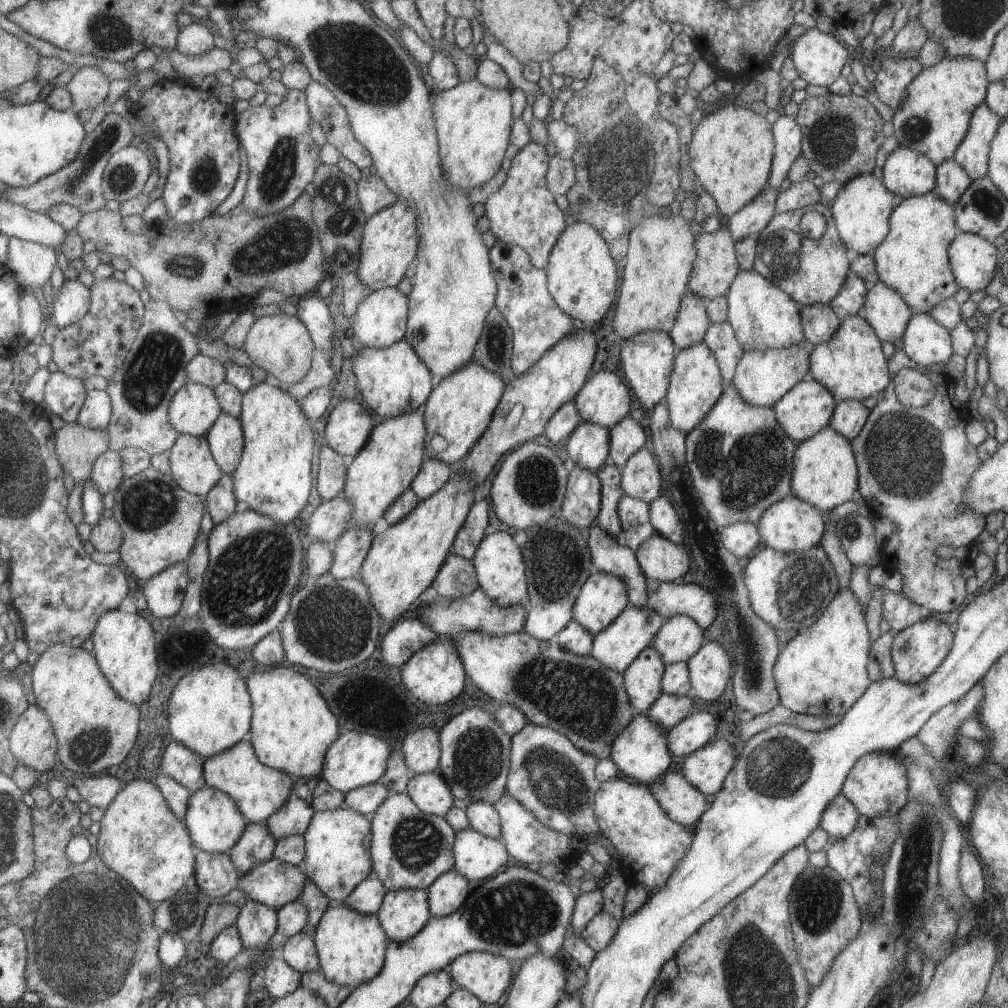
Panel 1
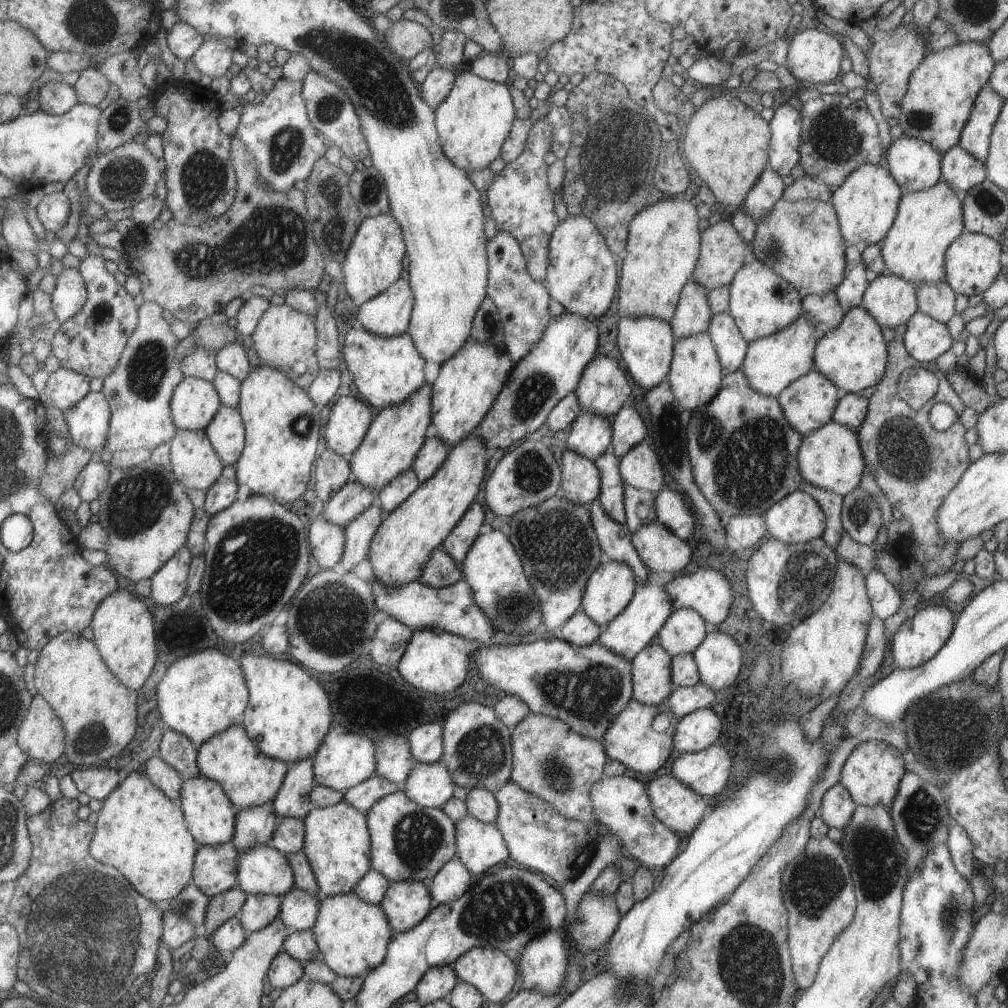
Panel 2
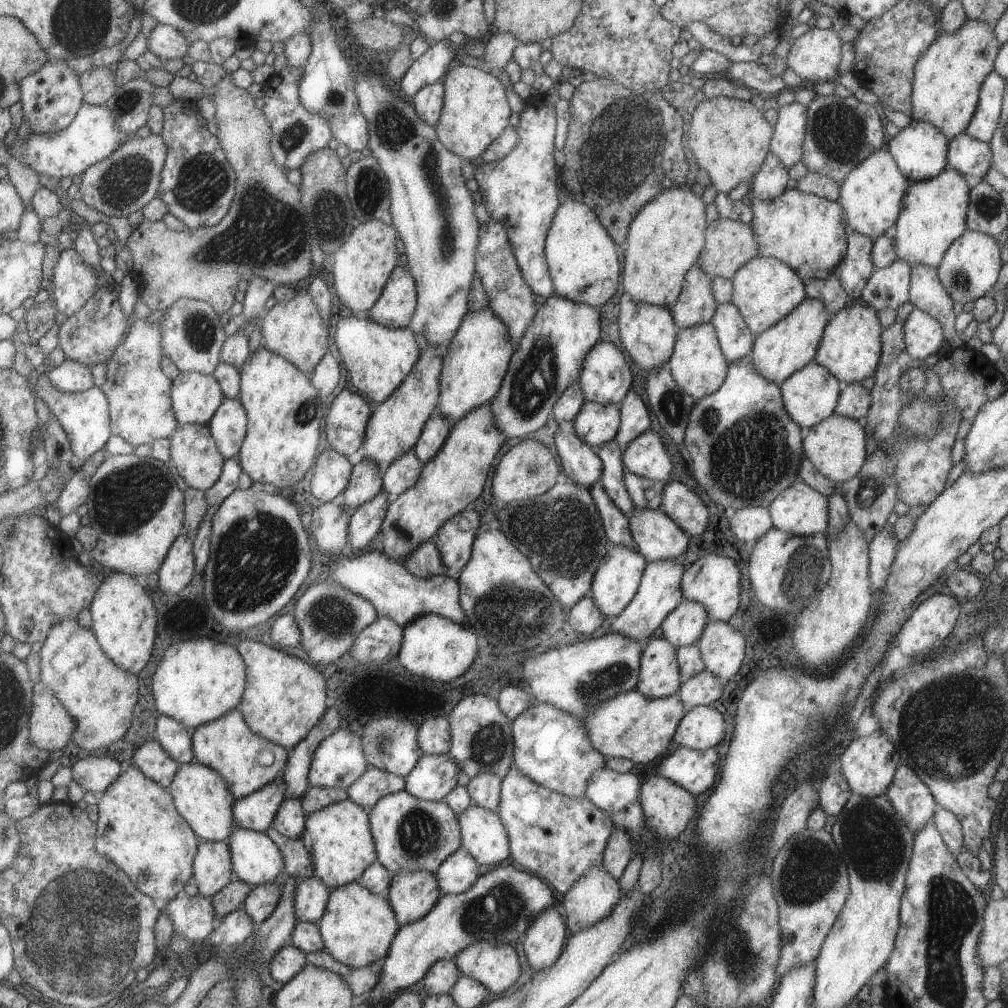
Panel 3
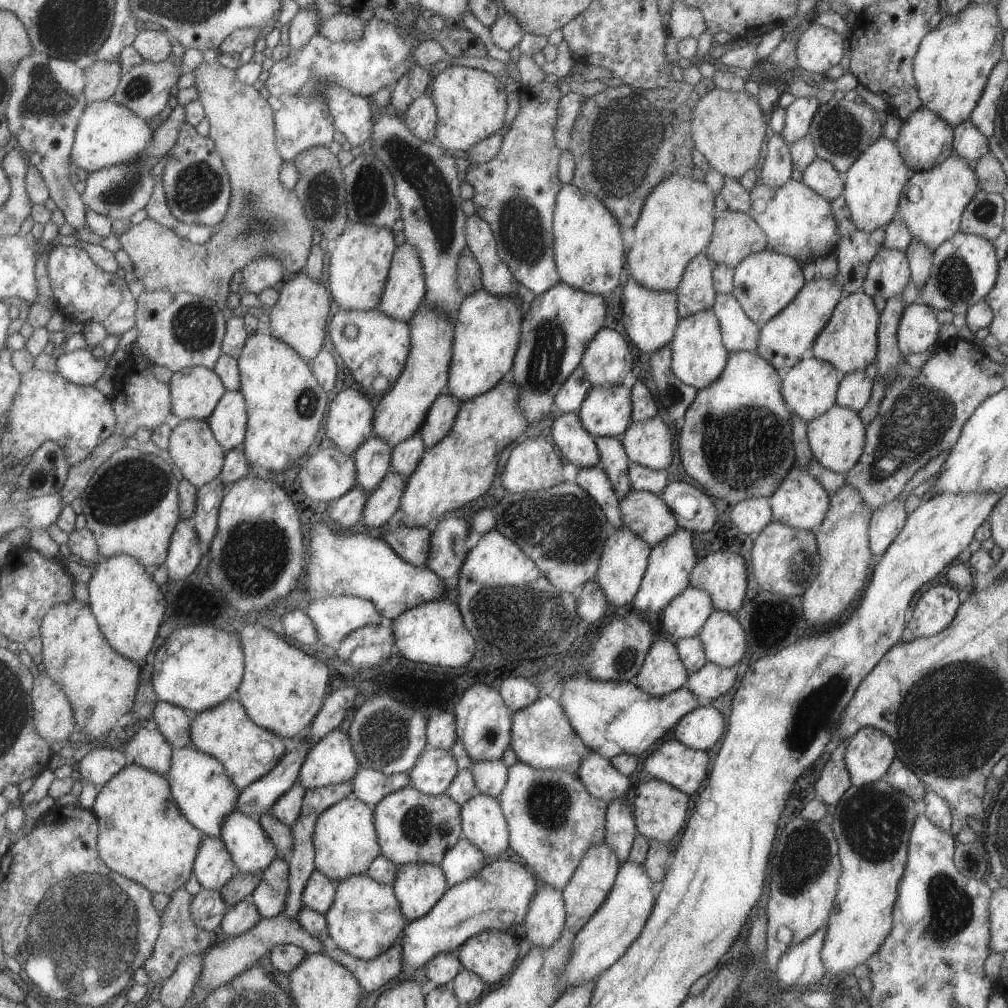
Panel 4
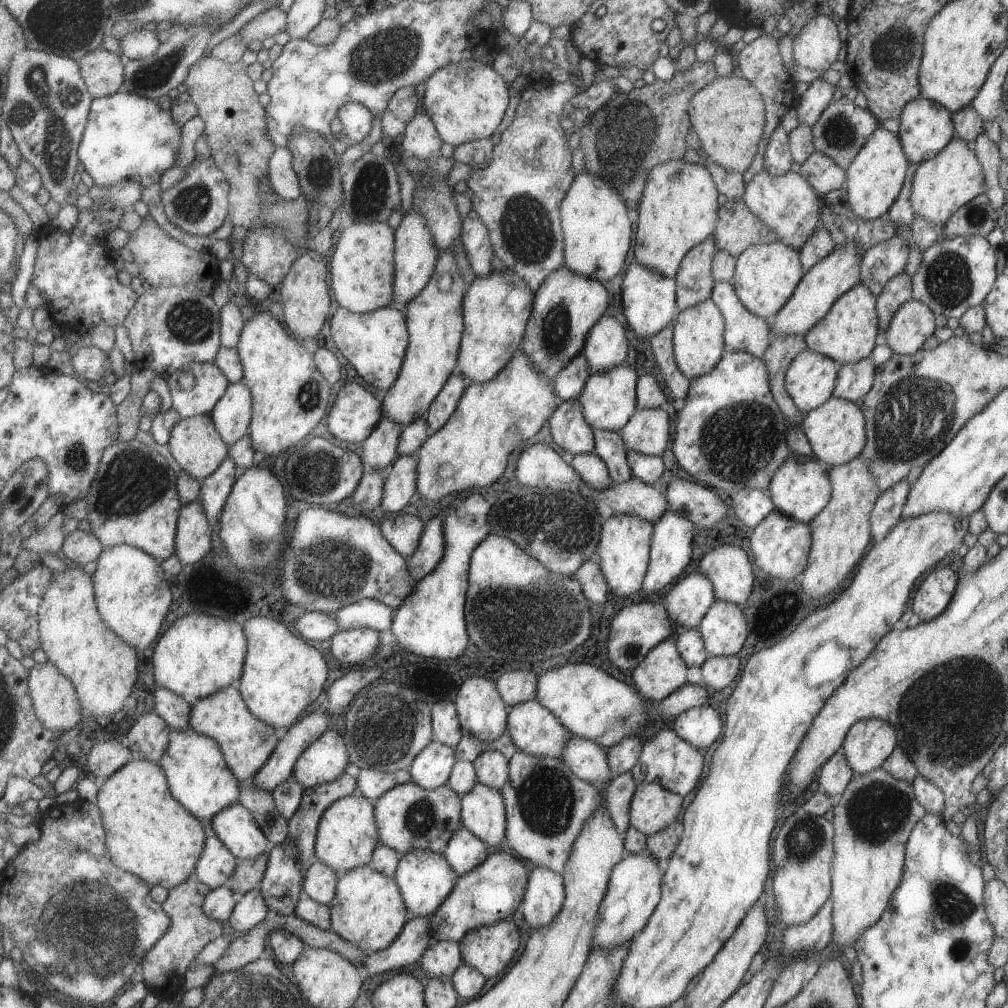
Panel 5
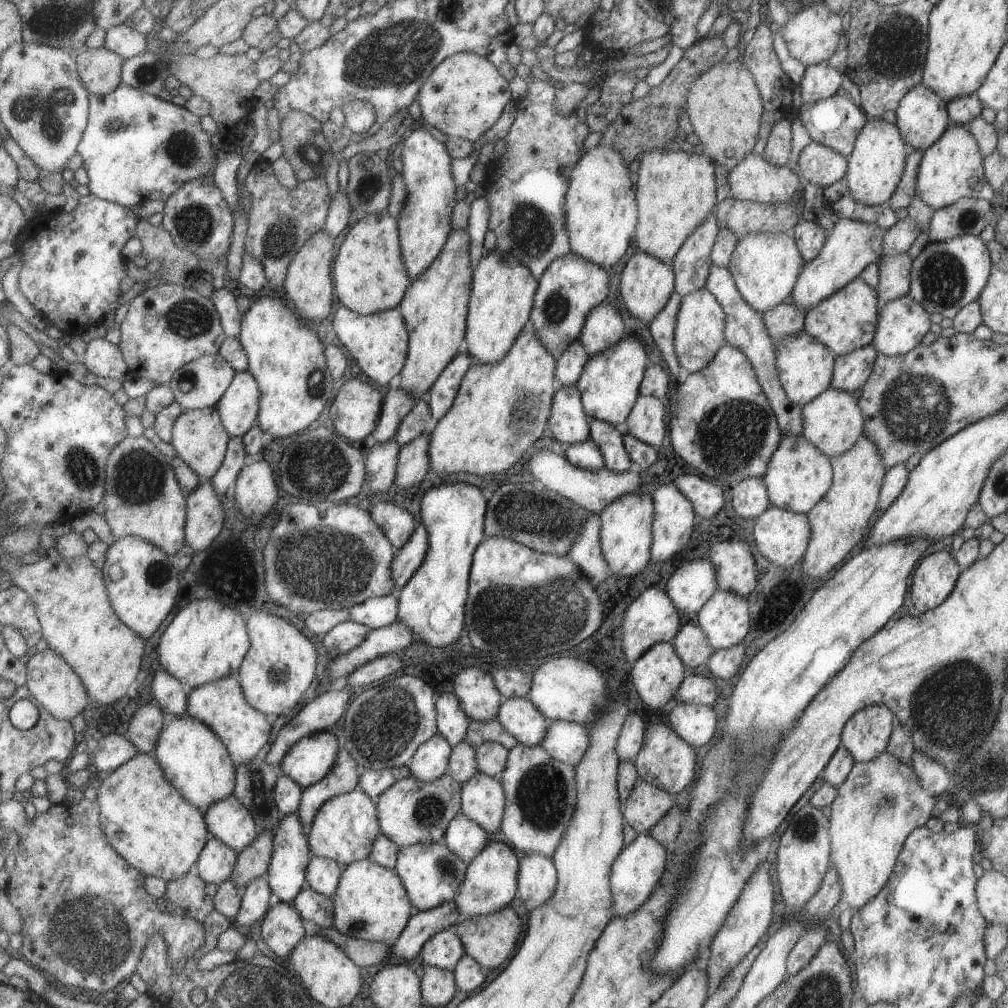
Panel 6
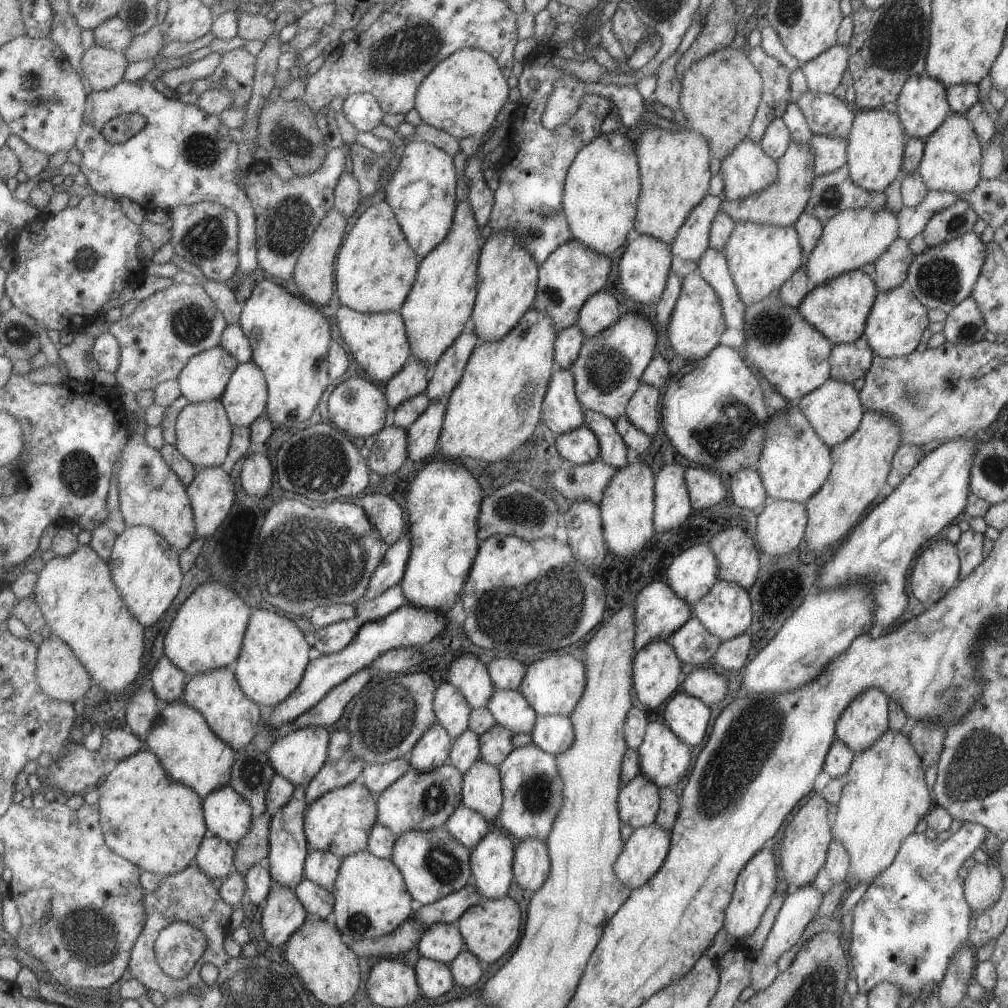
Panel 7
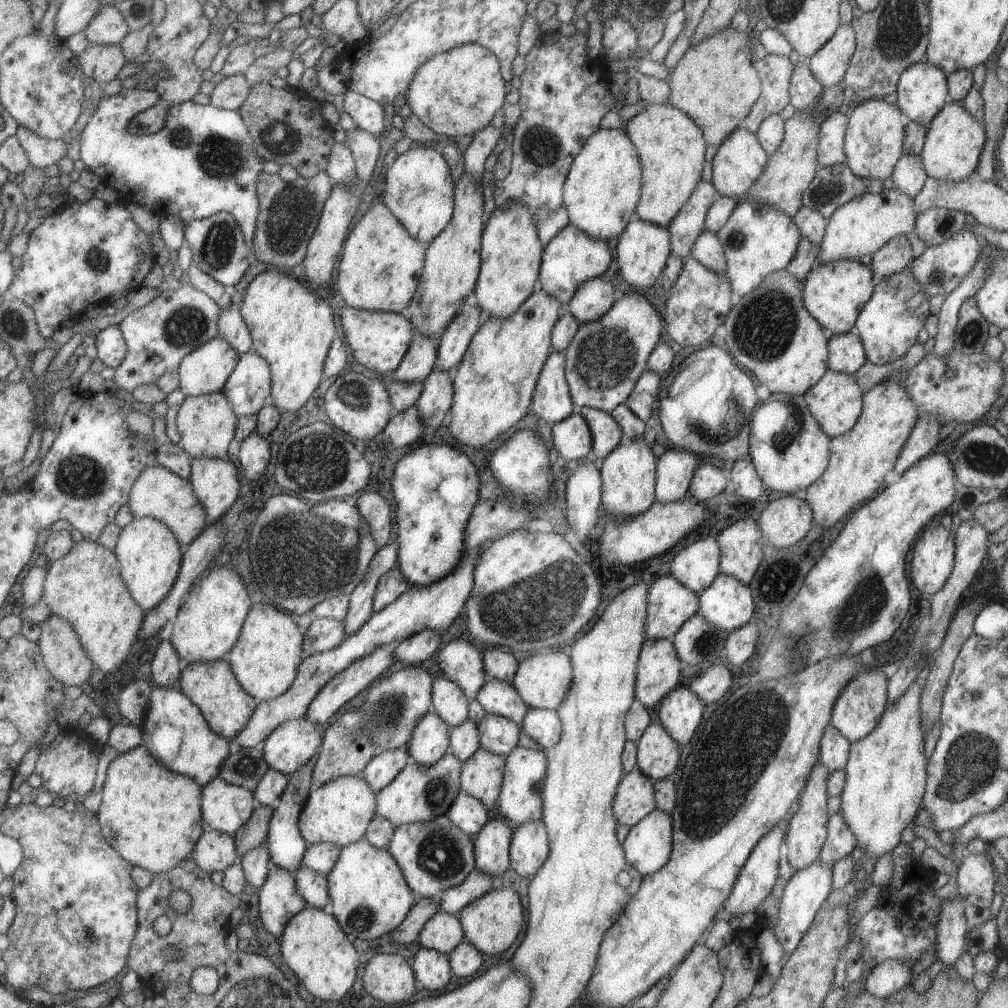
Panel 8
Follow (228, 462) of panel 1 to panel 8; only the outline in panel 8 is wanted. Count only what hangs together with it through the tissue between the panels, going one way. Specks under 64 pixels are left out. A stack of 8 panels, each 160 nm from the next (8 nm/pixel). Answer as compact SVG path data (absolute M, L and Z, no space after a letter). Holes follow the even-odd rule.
M255 351L239 355L221 392L227 397L237 418L257 414L270 396L269 365Z

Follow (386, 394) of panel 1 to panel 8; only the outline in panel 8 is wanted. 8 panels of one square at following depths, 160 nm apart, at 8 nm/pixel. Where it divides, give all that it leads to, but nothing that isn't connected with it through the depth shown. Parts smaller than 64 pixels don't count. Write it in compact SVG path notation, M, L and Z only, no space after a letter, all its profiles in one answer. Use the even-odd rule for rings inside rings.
M343 306L340 320L354 359L365 368L380 374L397 368L414 333L408 317L394 312L366 311Z

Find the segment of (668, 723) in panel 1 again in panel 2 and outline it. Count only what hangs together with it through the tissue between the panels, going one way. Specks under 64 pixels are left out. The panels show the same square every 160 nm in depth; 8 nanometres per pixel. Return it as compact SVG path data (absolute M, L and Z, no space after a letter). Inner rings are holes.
M698 681L695 686L674 687L663 706L667 713L673 714L679 720L695 710L709 707L713 700L714 692Z

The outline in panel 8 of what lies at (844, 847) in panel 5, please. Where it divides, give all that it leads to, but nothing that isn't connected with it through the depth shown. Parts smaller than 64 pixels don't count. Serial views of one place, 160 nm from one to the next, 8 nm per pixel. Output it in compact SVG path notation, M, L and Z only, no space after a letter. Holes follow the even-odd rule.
M922 670L916 679L903 691L895 702L886 703L879 722L861 740L850 742L844 769L846 779L840 794L840 808L847 826L855 837L857 846L864 848L870 856L869 862L890 851L900 842L901 830L911 826L921 808L922 796L926 785L927 758L924 753L924 730L920 719L920 694L927 670Z

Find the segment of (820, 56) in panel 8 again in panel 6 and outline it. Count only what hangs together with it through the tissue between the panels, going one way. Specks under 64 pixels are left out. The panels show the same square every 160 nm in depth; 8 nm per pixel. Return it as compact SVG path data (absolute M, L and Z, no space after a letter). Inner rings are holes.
M827 61L804 67L800 79L802 102L811 104L835 95L841 84L841 74Z

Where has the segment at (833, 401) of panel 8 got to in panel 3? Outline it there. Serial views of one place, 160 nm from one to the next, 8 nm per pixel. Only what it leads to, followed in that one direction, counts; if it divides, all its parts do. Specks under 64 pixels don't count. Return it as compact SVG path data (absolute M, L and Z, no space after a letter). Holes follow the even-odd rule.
M835 414L827 416L819 424L812 425L802 436L804 457L811 462L815 472L819 472L835 485L851 480L859 472L865 460L865 443L865 430L855 420Z

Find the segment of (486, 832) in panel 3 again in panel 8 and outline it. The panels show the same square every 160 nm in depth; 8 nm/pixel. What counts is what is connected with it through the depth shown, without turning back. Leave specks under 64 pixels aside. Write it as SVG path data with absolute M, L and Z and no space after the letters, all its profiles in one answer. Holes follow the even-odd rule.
M480 746L460 763L461 792L480 800L489 810L498 800L504 764L503 755L489 752Z

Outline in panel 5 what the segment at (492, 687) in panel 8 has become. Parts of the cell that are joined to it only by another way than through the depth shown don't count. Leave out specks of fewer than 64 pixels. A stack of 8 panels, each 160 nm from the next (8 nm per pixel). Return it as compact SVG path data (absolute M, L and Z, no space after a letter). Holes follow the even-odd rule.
M536 700L514 704L507 711L506 730L516 750L538 757L560 758L568 730Z

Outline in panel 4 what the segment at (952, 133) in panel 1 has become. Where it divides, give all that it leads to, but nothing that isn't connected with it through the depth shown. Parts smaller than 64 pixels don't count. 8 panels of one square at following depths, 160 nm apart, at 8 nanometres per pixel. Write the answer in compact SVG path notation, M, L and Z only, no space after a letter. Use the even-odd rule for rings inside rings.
M969 2L963 10L957 14L944 15L935 28L931 28L921 40L917 53L913 58L912 72L915 82L915 90L920 104L933 112L935 116L949 124L952 129L967 120L971 110L977 105L983 88L987 83L991 68L1002 60L1002 39L1004 32L997 20L996 6L993 4L975 4Z

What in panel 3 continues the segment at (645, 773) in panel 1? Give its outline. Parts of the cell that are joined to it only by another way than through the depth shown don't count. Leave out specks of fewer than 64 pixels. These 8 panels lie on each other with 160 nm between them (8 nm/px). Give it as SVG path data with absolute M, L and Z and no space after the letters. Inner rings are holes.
M629 690L601 706L591 708L589 716L581 721L591 746L607 758L623 758L634 763L647 764L659 758L672 740L675 728L686 710L675 695L661 699L644 698L637 690Z

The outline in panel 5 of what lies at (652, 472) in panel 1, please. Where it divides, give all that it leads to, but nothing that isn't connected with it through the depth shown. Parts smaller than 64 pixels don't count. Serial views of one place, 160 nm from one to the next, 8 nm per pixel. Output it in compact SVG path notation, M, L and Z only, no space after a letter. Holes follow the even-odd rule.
M665 408L635 409L618 430L626 450L644 455L659 455L669 440L669 420Z

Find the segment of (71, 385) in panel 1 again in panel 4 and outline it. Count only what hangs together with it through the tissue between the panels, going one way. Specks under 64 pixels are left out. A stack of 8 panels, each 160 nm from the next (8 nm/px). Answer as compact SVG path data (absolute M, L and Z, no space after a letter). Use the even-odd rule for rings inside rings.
M87 348L61 354L55 360L55 373L77 386L94 385L107 366L103 359L97 360Z

